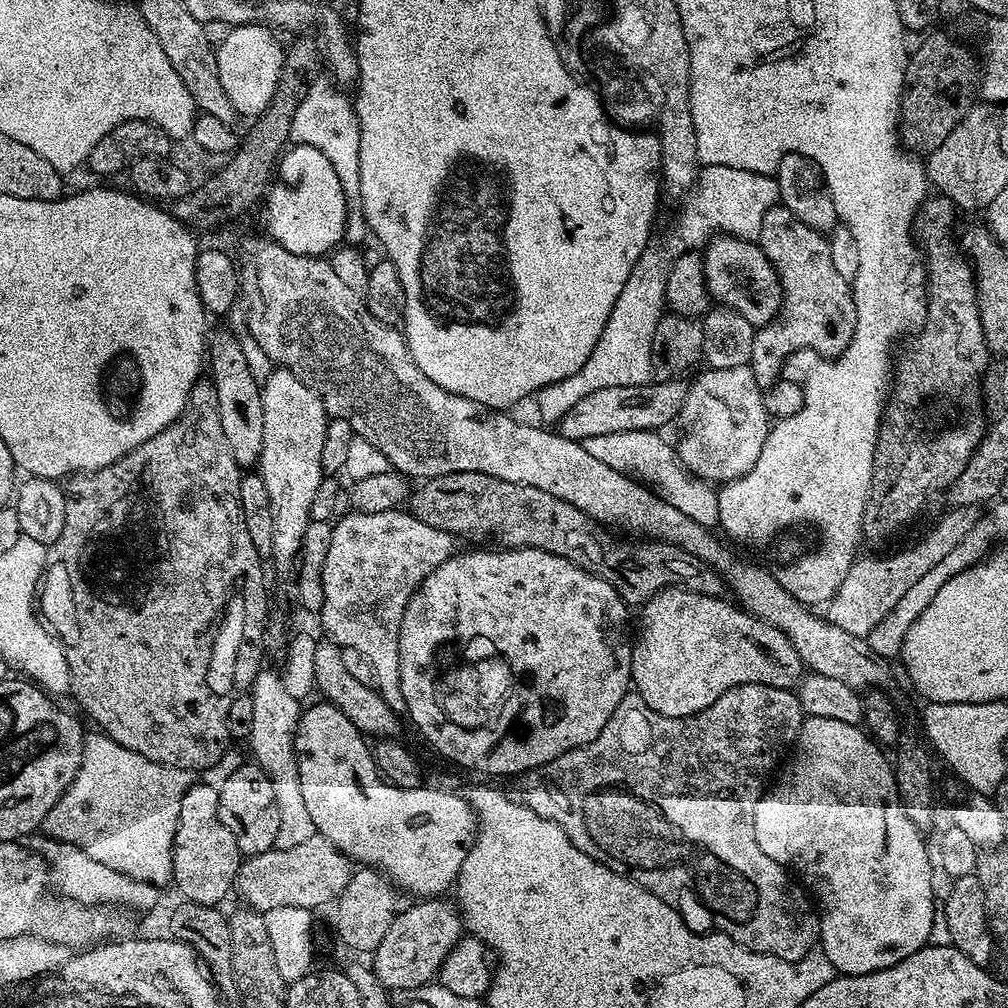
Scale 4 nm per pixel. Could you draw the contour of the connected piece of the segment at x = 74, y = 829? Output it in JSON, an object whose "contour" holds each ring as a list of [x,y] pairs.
{"contour":[[[89,731],[84,737],[84,760],[78,774],[50,814],[46,814],[43,835],[78,845],[94,858],[94,862],[102,862],[102,866],[118,870],[118,874],[126,874],[144,884],[167,885],[172,879],[172,847],[174,830],[178,826],[178,810],[182,810],[182,794],[186,794],[193,783],[193,773],[184,768],[167,768],[158,762],[150,762],[150,758],[142,758],[142,754],[126,750],[126,746],[114,742],[103,732]]]}

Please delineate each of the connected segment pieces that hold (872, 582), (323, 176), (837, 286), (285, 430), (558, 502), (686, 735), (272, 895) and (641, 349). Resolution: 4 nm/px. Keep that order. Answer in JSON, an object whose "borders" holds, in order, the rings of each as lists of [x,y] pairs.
{"borders":[[[[958,504],[951,507],[948,513],[941,518],[940,522],[928,533],[924,540],[917,542],[913,548],[908,548],[905,552],[896,552],[893,556],[884,556],[881,560],[864,560],[857,558],[852,563],[850,570],[846,570],[846,578],[842,578],[842,586],[834,594],[834,598],[826,605],[826,619],[834,626],[849,632],[859,638],[867,638],[870,630],[886,618],[886,614],[894,608],[895,603],[926,574],[926,570],[931,570],[970,530],[980,521],[982,512],[975,504]]],[[[298,144],[281,155],[274,172],[276,177],[267,189],[268,201],[264,204],[267,235],[299,256],[327,257],[344,240],[344,223],[348,221],[350,211],[350,201],[330,160],[320,150]]],[[[783,206],[771,208],[766,218],[762,218],[762,230],[758,243],[766,254],[766,258],[770,258],[784,291],[780,313],[763,328],[755,329],[753,350],[750,352],[750,360],[747,364],[748,369],[754,374],[754,382],[758,382],[758,386],[763,390],[769,388],[775,380],[781,379],[784,361],[795,349],[809,348],[817,352],[821,358],[840,356],[852,341],[856,311],[850,281],[842,278],[842,274],[834,270],[834,262],[830,262],[830,250],[825,233],[815,232],[813,228],[806,226],[806,222],[798,219],[789,208]]],[[[273,367],[263,377],[262,454],[258,474],[270,494],[270,518],[274,522],[271,559],[280,568],[297,563],[303,547],[303,535],[310,521],[314,494],[326,475],[322,468],[322,444],[330,419],[318,394],[290,370]]],[[[471,472],[441,476],[440,480],[435,477],[425,479],[421,483],[424,485],[407,497],[406,508],[418,522],[449,532],[453,538],[493,536],[501,540],[504,548],[541,548],[550,554],[577,556],[581,568],[610,582],[629,606],[643,606],[664,588],[673,586],[702,595],[725,595],[724,577],[677,544],[648,542],[645,548],[608,544],[604,548],[604,536],[596,529],[599,528],[597,521],[570,502],[546,494],[546,490],[522,486],[518,482],[499,484],[497,480],[473,476]]],[[[738,685],[737,688],[726,690],[716,702],[711,702],[710,706],[706,706],[701,712],[688,717],[664,717],[655,713],[639,695],[629,694],[622,698],[622,702],[618,702],[618,710],[610,714],[610,722],[602,726],[602,734],[598,734],[594,742],[570,750],[554,758],[554,762],[546,762],[542,767],[529,770],[519,777],[518,783],[524,791],[522,803],[534,810],[534,814],[562,826],[566,838],[570,838],[570,842],[574,842],[574,846],[578,846],[582,854],[602,862],[602,866],[618,874],[629,876],[638,886],[662,898],[666,906],[670,906],[681,916],[690,931],[701,934],[713,930],[723,932],[725,936],[752,952],[764,952],[768,956],[777,956],[783,960],[800,960],[807,952],[817,947],[820,938],[820,918],[809,893],[793,879],[789,869],[762,854],[762,846],[758,846],[754,838],[754,810],[766,791],[772,767],[779,762],[784,751],[787,753],[790,746],[795,745],[796,736],[800,733],[800,726],[805,719],[806,714],[800,705],[799,695],[787,688],[775,688],[772,685]]],[[[317,834],[302,842],[302,846],[293,846],[290,850],[275,847],[241,859],[234,892],[248,903],[245,905],[251,911],[261,914],[284,906],[317,910],[323,904],[331,905],[340,897],[353,871],[353,861],[337,850],[334,842]]],[[[646,250],[634,266],[630,278],[626,278],[626,286],[622,286],[622,294],[618,294],[618,302],[614,302],[614,310],[610,310],[610,318],[602,330],[602,338],[594,346],[590,354],[592,368],[600,372],[600,380],[605,386],[634,386],[649,383],[652,375],[652,343],[654,330],[661,316],[666,312],[666,278],[670,256],[664,252]]]]}

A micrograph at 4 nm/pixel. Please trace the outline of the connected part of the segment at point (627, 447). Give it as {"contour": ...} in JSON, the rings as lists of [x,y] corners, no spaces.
{"contour":[[[656,430],[619,432],[590,438],[583,441],[583,445],[586,450],[590,450],[590,454],[594,454],[594,458],[606,462],[606,466],[616,468],[625,474],[631,474],[643,481],[645,485],[653,484],[653,486],[648,486],[655,489],[668,503],[682,510],[682,514],[696,520],[698,526],[709,530],[715,529],[720,523],[720,515],[718,514],[718,498],[713,485],[709,481],[699,480],[698,477],[688,472],[680,463],[675,447],[671,443],[668,445],[660,436],[663,435]]]}

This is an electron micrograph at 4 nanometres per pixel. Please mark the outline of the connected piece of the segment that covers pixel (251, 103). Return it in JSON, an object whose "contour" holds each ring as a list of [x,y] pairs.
{"contour":[[[237,24],[229,27],[224,41],[215,45],[218,76],[221,86],[241,117],[255,118],[270,106],[282,70],[285,45],[276,41],[271,27],[262,24]]]}

